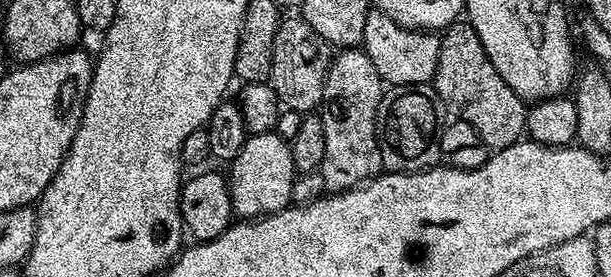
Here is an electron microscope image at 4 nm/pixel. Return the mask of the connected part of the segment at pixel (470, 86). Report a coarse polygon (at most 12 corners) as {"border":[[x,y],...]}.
{"border":[[470,23],[441,35],[444,108],[489,149],[520,142],[528,104]]}

